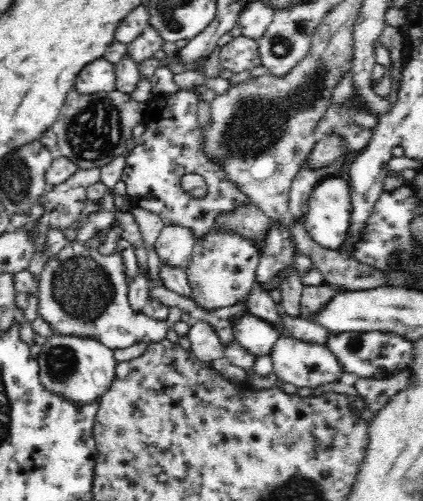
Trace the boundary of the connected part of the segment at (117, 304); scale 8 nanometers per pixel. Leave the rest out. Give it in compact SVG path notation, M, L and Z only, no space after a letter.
M71 241L52 261L47 261L40 275L38 313L53 329L53 335L92 337L112 350L122 350L138 342L161 342L173 323L152 320L136 313L127 297L124 263L118 253L102 256L96 248Z

